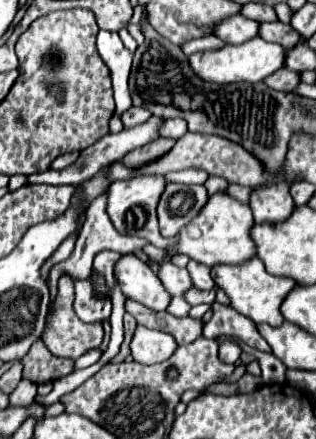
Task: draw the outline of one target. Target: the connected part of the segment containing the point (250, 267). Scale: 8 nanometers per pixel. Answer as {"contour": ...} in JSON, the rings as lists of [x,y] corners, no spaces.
{"contour":[[[252,258],[238,266],[228,266],[228,264],[214,266],[212,278],[214,278],[216,286],[220,286],[228,294],[230,304],[236,312],[248,316],[256,324],[268,324],[268,326],[280,326],[284,322],[280,304],[284,302],[288,292],[294,290],[294,286],[298,286],[298,282],[294,282],[292,278],[278,278],[278,276],[268,274],[266,266],[260,258]]]}

